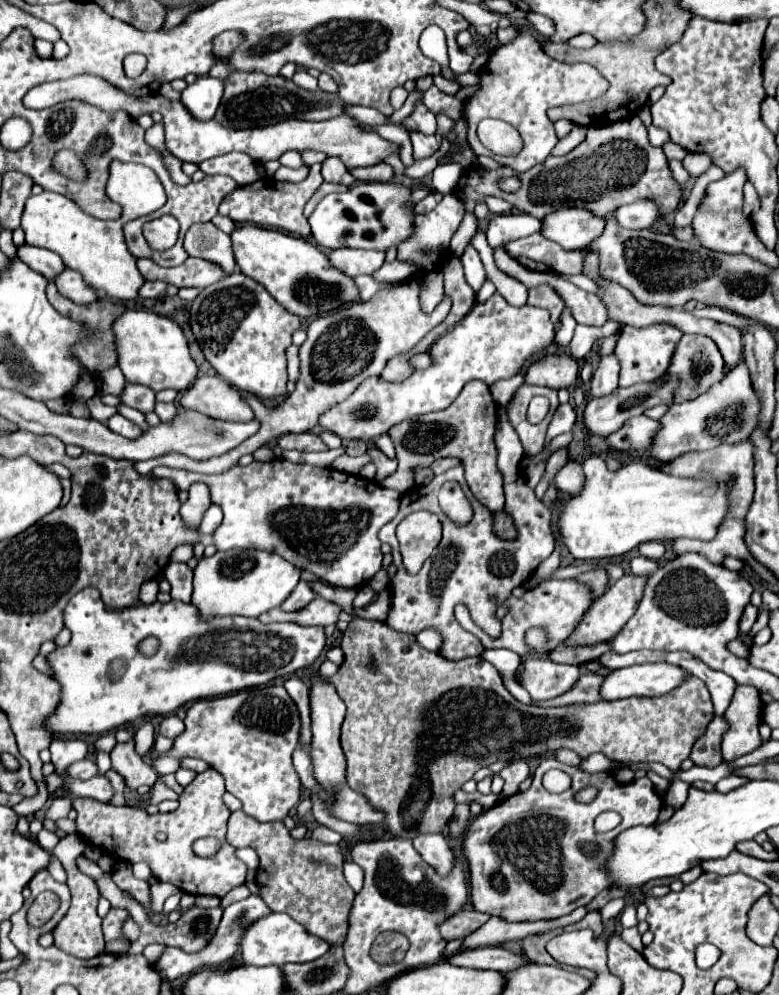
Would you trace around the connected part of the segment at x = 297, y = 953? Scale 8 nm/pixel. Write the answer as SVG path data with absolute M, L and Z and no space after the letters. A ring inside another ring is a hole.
M270 913L250 923L240 937L240 957L248 965L284 965L284 963L308 963L322 957L330 945L326 941L312 937L306 929L290 919L286 913Z

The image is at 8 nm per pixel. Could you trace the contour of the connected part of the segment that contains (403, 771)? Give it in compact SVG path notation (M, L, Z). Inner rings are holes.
M355 617L343 632L340 645L344 663L338 673L330 677L330 683L346 703L346 717L342 723L342 749L348 761L346 785L362 793L374 809L384 813L382 827L386 827L392 837L414 839L422 833L444 833L454 813L452 793L470 781L478 767L502 759L528 759L556 749L572 749L582 759L592 753L604 753L614 761L656 761L678 771L680 763L688 759L696 737L700 737L712 721L708 689L694 675L686 677L682 685L660 697L630 697L610 703L540 709L516 701L502 685L492 663L470 657L454 661L454 671L448 671L448 661L420 647L416 635L398 633L380 621Z

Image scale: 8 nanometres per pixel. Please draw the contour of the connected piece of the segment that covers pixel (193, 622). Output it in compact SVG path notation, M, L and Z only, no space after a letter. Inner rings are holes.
M92 587L76 593L64 610L64 625L72 633L66 647L56 647L46 661L52 677L60 683L60 703L52 715L44 719L44 727L52 735L102 735L146 715L170 715L188 701L220 697L242 689L264 685L296 669L310 667L324 651L326 637L322 627L300 627L296 623L264 625L252 617L212 617L202 619L192 603L138 603L126 609L106 609L100 593ZM146 637L160 641L158 653L146 657L138 645Z

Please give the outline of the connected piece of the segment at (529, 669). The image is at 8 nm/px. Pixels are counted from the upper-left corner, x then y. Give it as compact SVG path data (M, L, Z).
M528 659L522 663L518 681L534 701L544 701L566 693L576 677L580 677L578 665L560 665L550 659Z

